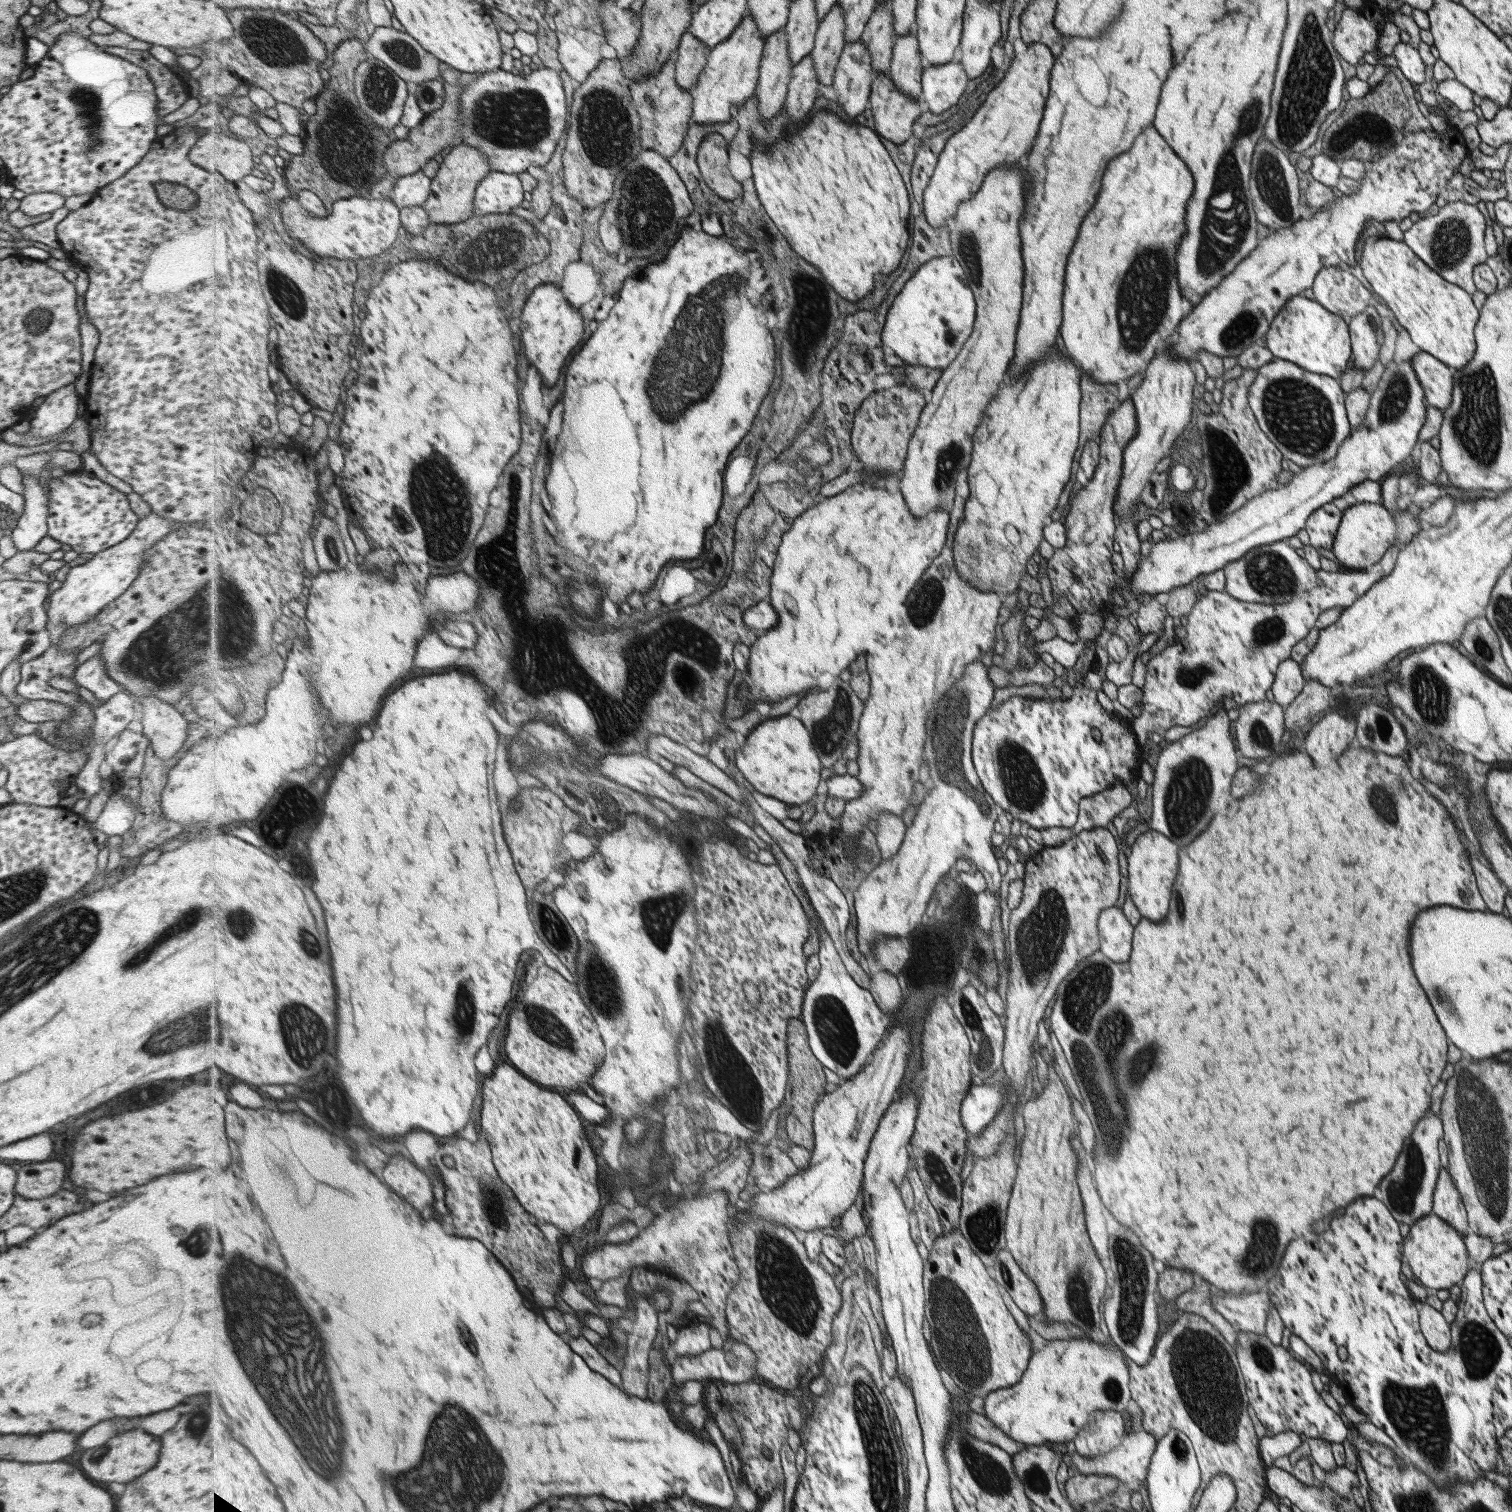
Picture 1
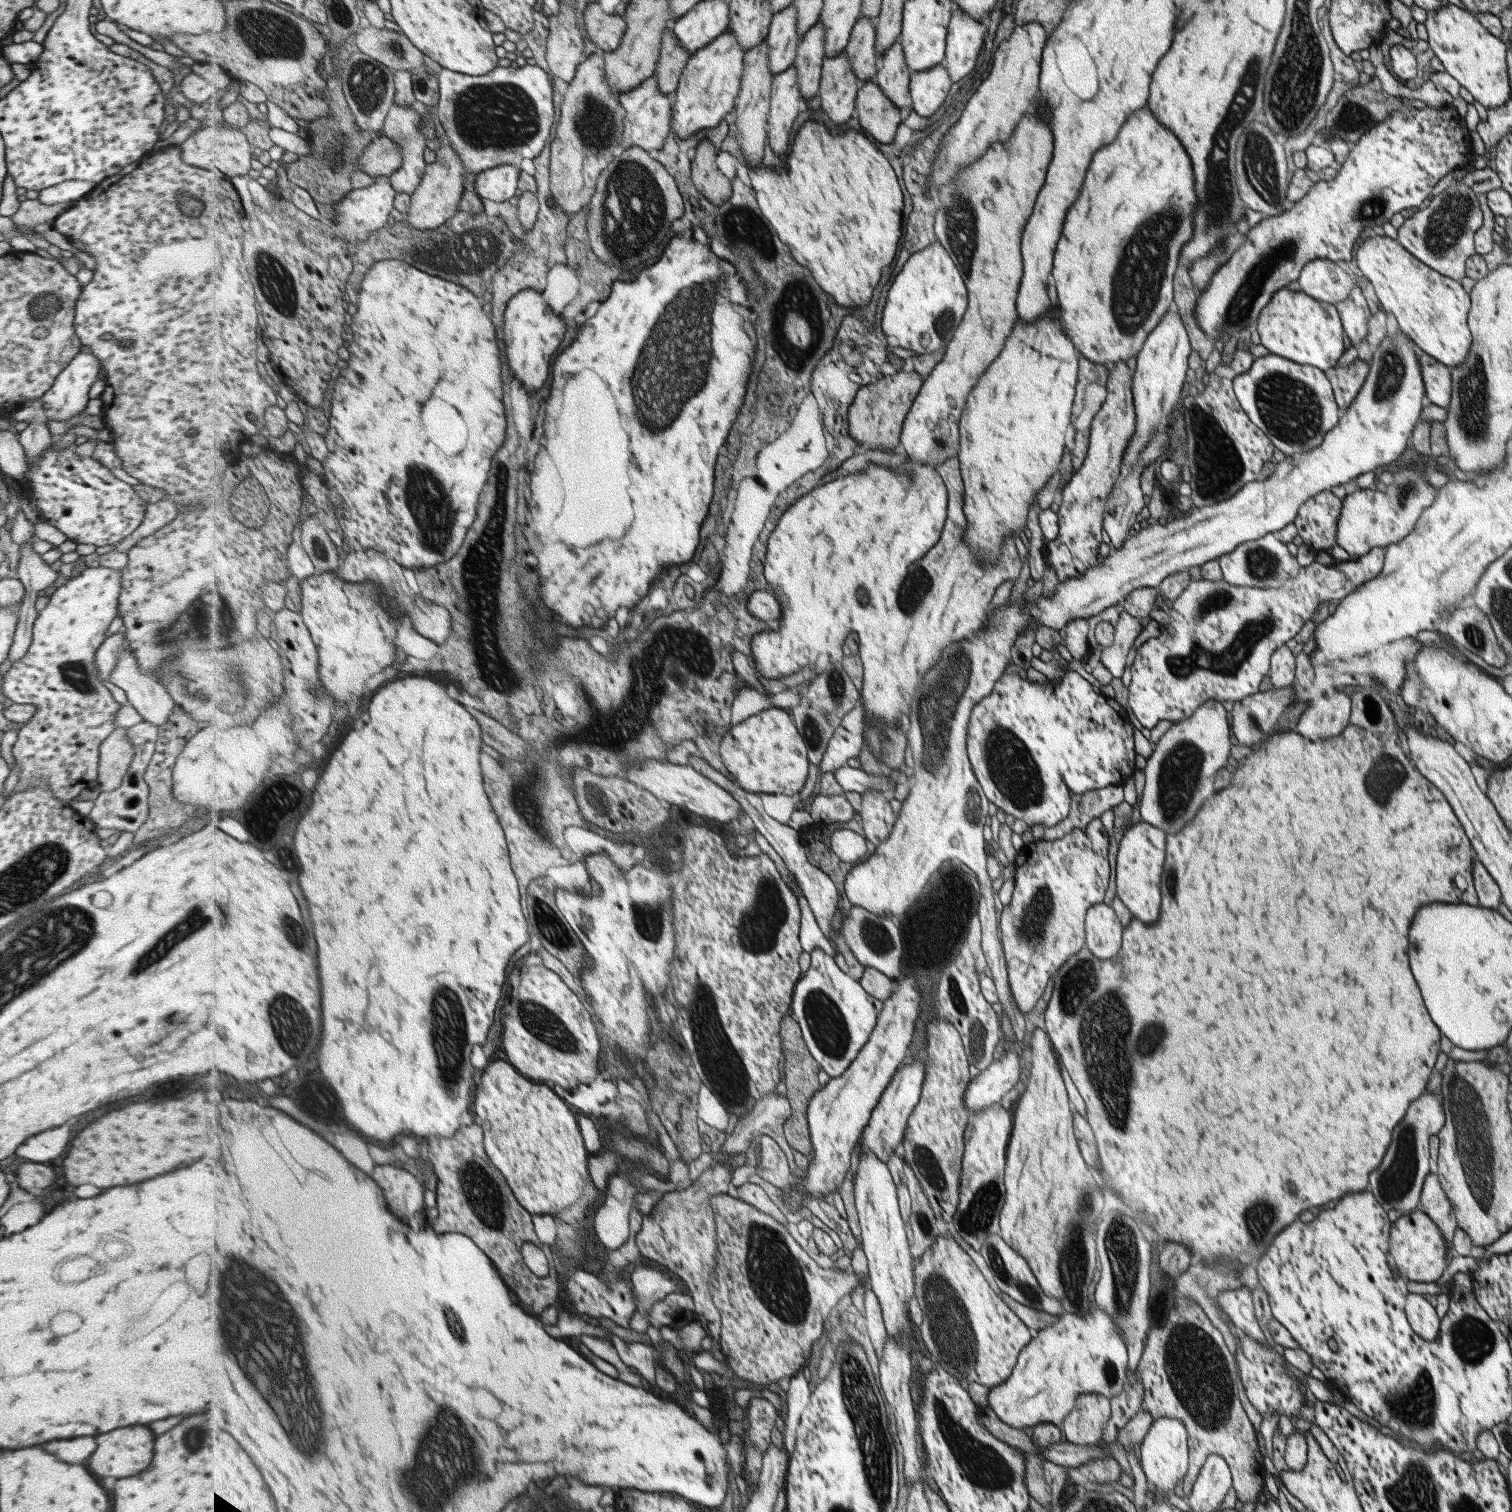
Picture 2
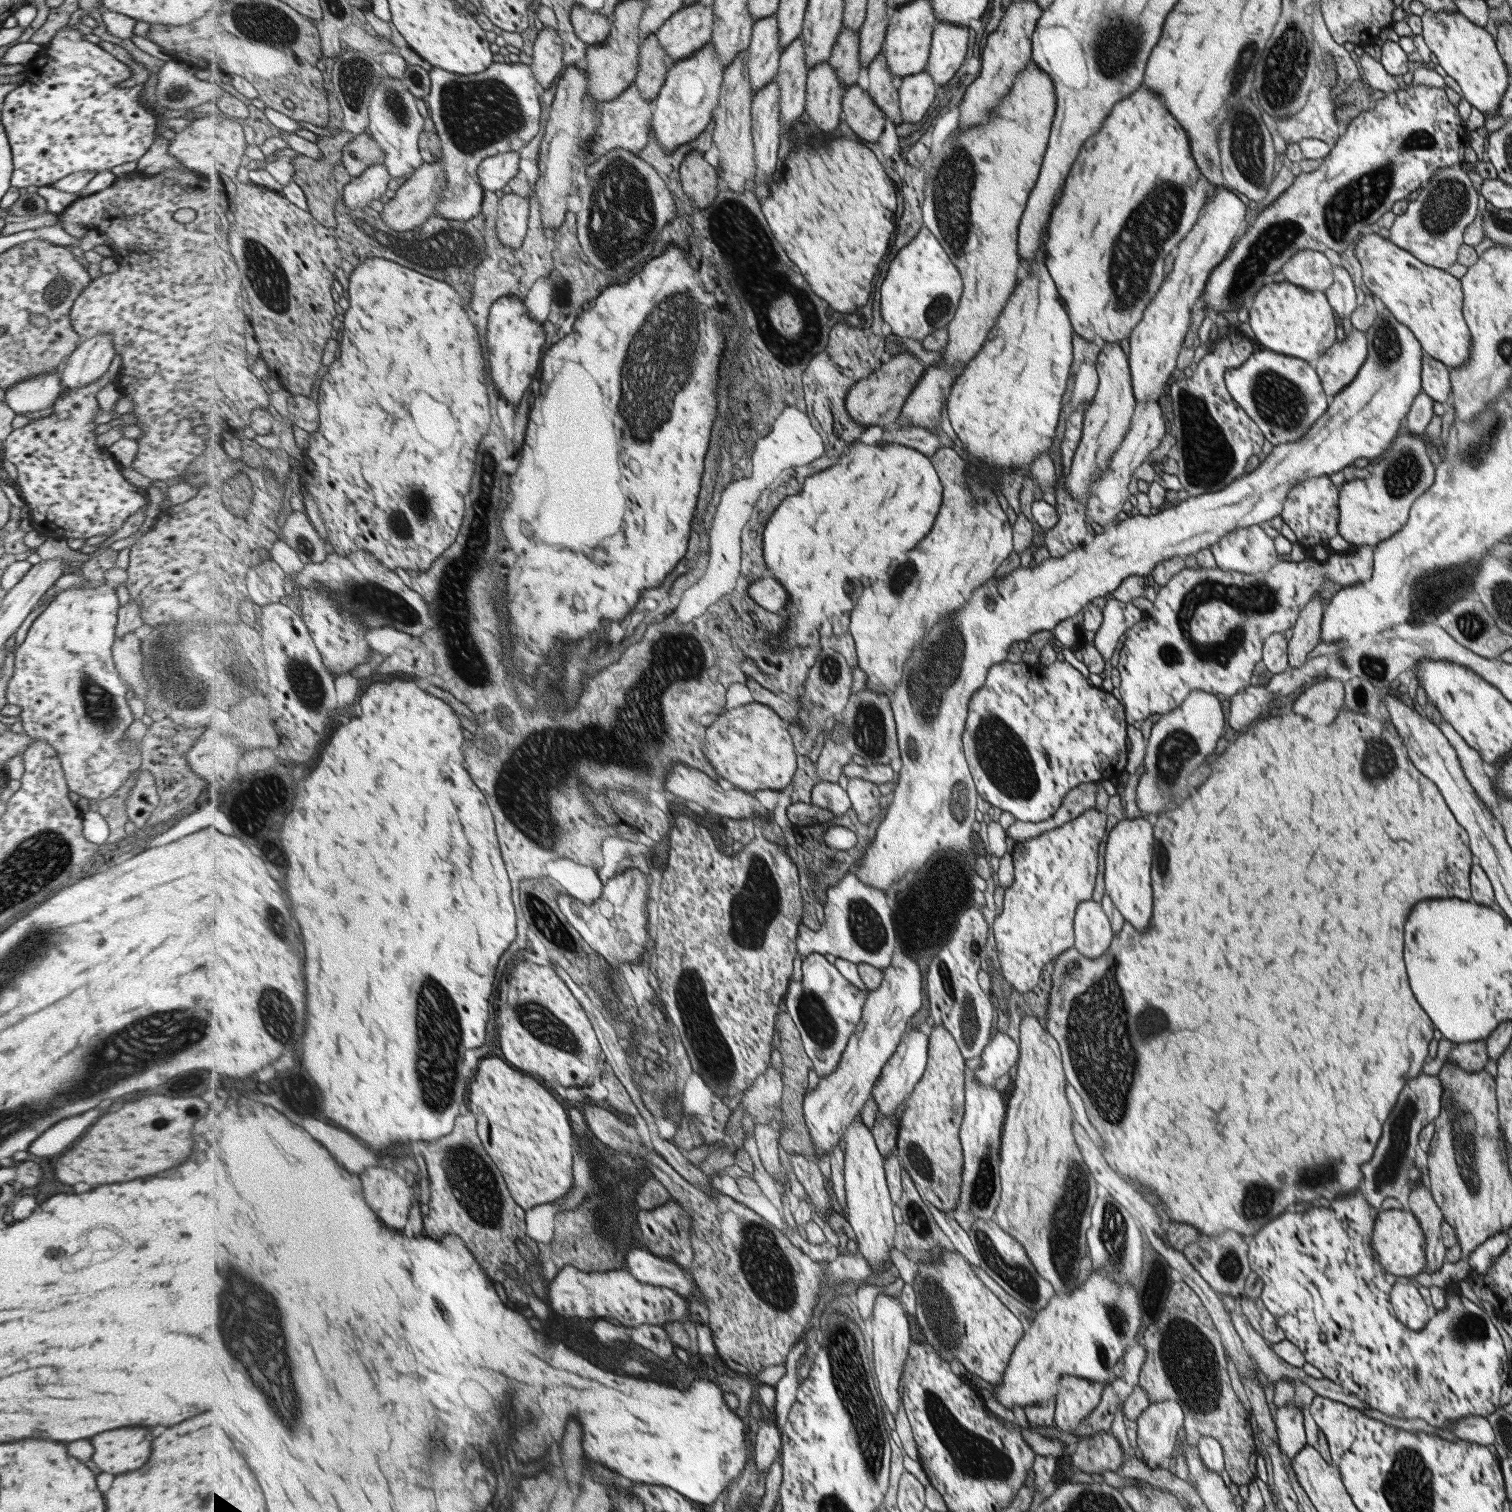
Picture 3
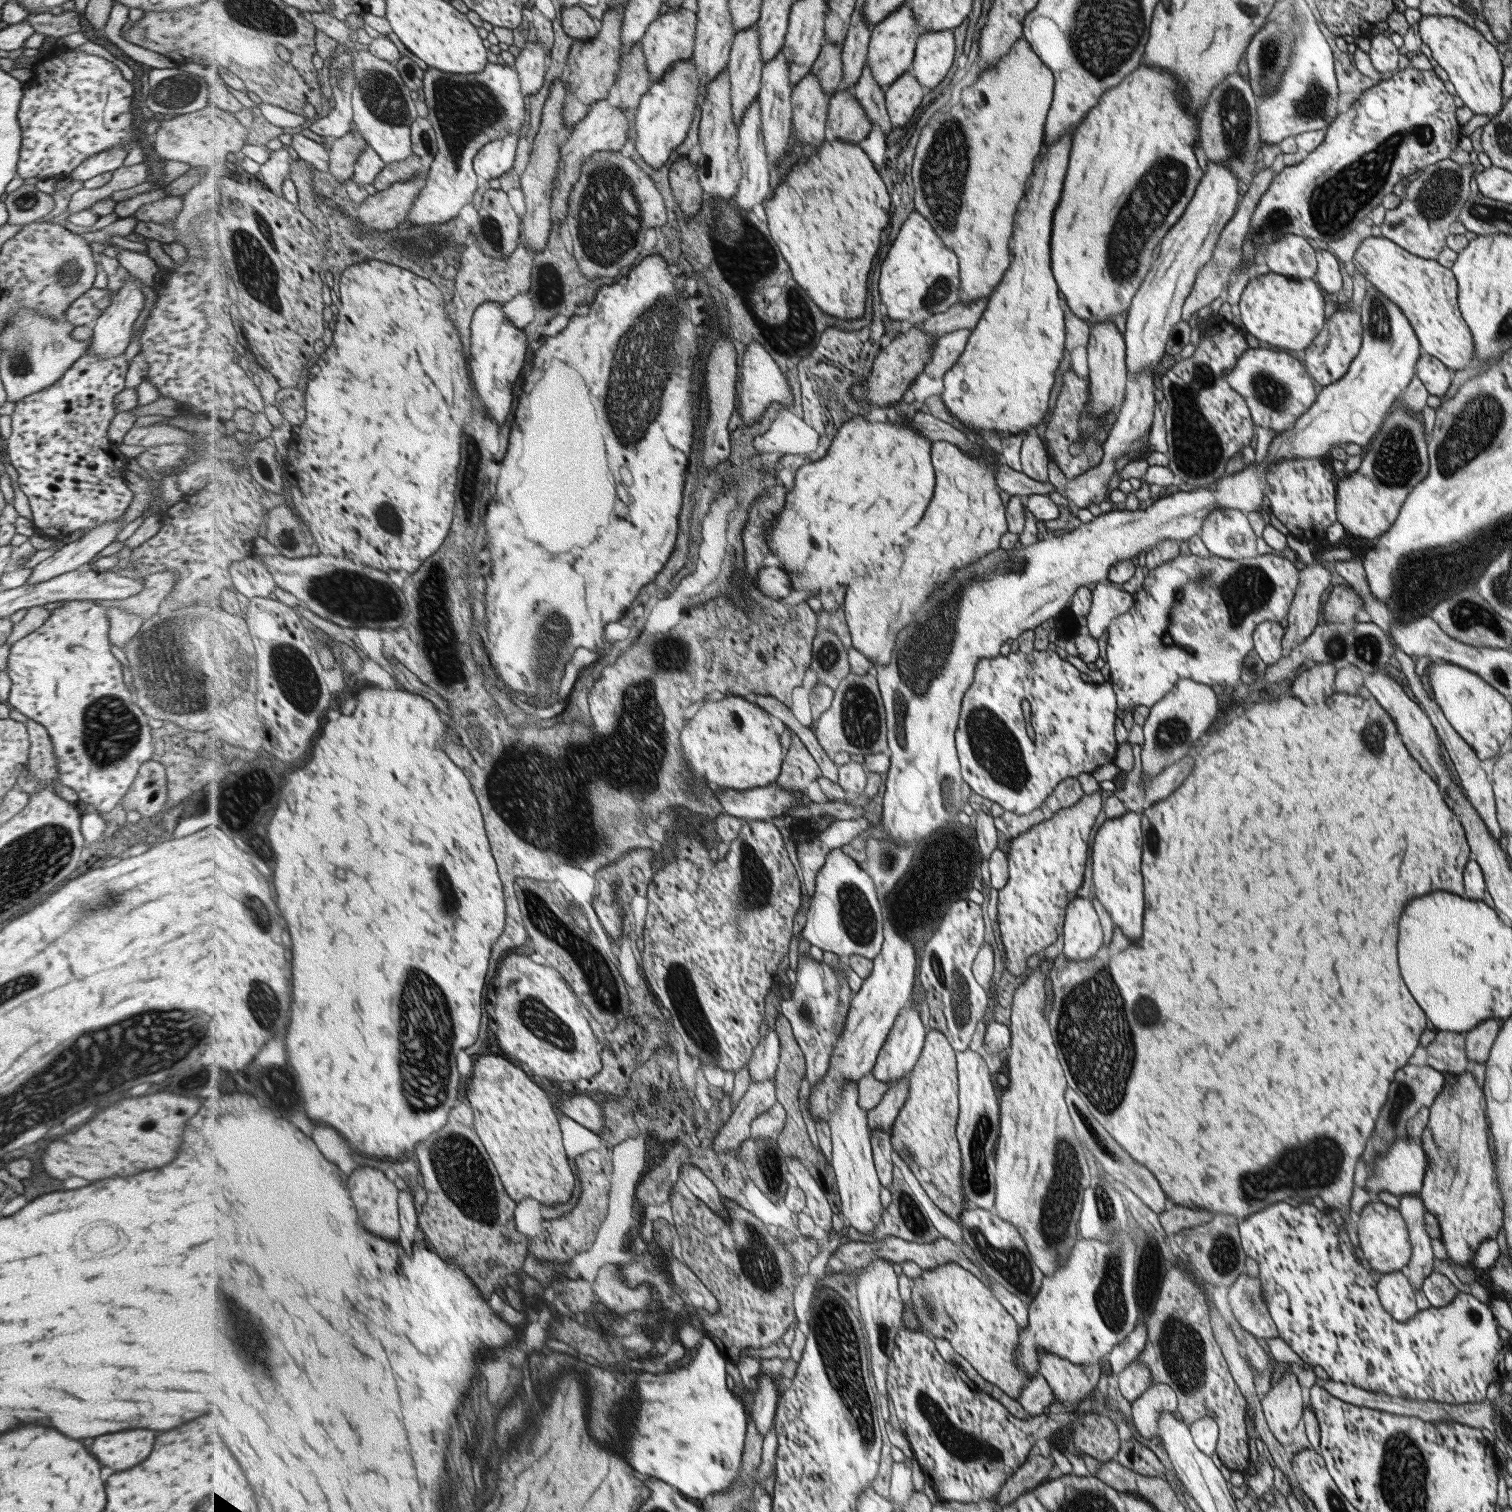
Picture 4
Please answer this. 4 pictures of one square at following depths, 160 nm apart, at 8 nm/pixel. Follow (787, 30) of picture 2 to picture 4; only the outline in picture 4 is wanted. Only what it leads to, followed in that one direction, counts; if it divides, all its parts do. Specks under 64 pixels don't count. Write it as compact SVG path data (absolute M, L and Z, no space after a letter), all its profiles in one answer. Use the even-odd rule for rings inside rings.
M757 24L745 30L740 30L735 37L730 61L726 70L730 72L732 82L732 97L734 106L734 118L740 125L746 110L755 102L761 92L761 85L764 81L763 73L767 62L765 62L761 50L761 33Z

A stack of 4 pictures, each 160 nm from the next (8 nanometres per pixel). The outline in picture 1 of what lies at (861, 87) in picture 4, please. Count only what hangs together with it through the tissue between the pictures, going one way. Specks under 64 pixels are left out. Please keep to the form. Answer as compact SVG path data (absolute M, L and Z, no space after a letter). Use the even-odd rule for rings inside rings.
M910 31L907 35L897 37L897 42L892 48L889 70L884 72L892 79L897 90L916 100L919 100L923 88L921 73L925 64L921 58L916 34Z

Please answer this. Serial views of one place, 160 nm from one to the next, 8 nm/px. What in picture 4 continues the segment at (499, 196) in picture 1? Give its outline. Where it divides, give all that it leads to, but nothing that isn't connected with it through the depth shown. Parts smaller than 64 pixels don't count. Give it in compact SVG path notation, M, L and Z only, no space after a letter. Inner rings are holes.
M510 134L501 140L494 140L484 146L474 160L474 169L483 184L493 178L501 178L515 164L519 135Z

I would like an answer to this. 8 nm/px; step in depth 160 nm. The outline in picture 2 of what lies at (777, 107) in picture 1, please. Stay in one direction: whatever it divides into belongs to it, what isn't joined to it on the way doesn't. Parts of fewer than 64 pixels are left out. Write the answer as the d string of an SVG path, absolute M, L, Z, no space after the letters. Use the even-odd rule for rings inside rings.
M763 41L759 46L746 51L742 87L736 100L736 109L730 115L732 124L739 127L738 139L748 160L746 166L749 168L761 166L767 148L768 116L772 112L772 84L776 77L770 65L769 49L769 43Z

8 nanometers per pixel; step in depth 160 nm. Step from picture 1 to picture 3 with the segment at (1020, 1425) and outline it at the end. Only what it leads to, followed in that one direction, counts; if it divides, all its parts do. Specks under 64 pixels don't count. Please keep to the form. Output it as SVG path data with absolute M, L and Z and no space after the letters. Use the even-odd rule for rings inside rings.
M1091 1272L1085 1280L1075 1286L1073 1291L1063 1294L1054 1294L1030 1321L1029 1329L1017 1341L1016 1348L1011 1353L1011 1360L1004 1370L1003 1381L994 1386L992 1396L1001 1404L1011 1410L1013 1406L1027 1406L1028 1404L1043 1404L1050 1398L1056 1398L1057 1378L1062 1374L1076 1376L1085 1380L1094 1380L1107 1385L1116 1379L1113 1365L1123 1354L1123 1350L1131 1344L1138 1343L1142 1333L1147 1331L1149 1320L1145 1314L1145 1306L1141 1305L1141 1294L1137 1294L1137 1286L1115 1286L1105 1272Z

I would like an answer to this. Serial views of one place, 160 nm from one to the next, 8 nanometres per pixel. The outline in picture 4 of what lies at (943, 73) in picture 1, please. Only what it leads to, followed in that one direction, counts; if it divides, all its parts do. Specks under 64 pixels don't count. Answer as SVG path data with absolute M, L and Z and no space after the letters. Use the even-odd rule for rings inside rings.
M905 72L884 88L887 111L893 128L907 124L923 98L920 82L917 82L911 73Z

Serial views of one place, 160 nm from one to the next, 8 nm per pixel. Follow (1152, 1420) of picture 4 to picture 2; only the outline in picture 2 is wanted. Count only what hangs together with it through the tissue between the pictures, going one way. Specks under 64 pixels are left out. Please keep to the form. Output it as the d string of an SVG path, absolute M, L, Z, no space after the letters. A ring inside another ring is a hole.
M1157 1418L1151 1422L1139 1447L1140 1467L1149 1488L1154 1493L1153 1500L1167 1503L1167 1492L1171 1492L1182 1480L1188 1469L1188 1446L1186 1431L1177 1418Z

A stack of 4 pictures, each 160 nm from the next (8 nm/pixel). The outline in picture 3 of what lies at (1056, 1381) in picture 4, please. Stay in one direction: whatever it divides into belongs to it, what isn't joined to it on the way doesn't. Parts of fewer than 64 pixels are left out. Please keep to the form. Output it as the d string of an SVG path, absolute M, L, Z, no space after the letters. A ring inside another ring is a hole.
M1062 1374L1057 1378L1054 1424L1058 1431L1071 1433L1099 1402L1103 1384Z

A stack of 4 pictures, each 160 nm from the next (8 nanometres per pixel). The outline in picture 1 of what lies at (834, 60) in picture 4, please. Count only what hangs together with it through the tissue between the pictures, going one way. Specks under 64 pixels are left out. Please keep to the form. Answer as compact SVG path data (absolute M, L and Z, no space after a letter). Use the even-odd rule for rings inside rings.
M879 3L859 40L871 51L876 74L884 73L885 68L889 66L889 58L892 58L893 40L895 40L892 22L894 22L893 13L889 4Z

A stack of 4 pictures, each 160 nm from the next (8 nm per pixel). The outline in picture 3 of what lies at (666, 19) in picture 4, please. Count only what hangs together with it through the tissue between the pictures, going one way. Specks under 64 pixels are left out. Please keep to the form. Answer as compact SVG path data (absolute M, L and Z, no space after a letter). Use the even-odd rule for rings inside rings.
M695 2L675 13L656 35L667 52L675 60L681 60L692 57L711 43L715 26L714 6Z

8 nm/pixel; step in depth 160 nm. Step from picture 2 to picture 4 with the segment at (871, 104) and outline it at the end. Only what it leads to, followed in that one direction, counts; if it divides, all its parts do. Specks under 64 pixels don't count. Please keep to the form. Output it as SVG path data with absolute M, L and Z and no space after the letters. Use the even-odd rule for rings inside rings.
M843 88L832 95L829 128L842 141L859 143L869 138L873 122L852 89Z

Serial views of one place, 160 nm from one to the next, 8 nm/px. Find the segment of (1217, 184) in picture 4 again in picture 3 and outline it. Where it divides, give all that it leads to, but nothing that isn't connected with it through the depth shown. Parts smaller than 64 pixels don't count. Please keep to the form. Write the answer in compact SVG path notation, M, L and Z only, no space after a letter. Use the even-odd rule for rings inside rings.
M1227 188L1215 189L1205 202L1192 230L1176 246L1173 266L1165 276L1165 282L1161 283L1161 290L1149 302L1144 316L1128 337L1129 370L1132 371L1133 394L1137 402L1149 402L1149 398L1156 402L1155 398L1163 392L1175 370L1175 360L1189 326L1191 306L1201 299L1212 270L1224 261L1234 244L1247 204L1237 200L1239 196L1233 196L1233 193Z

